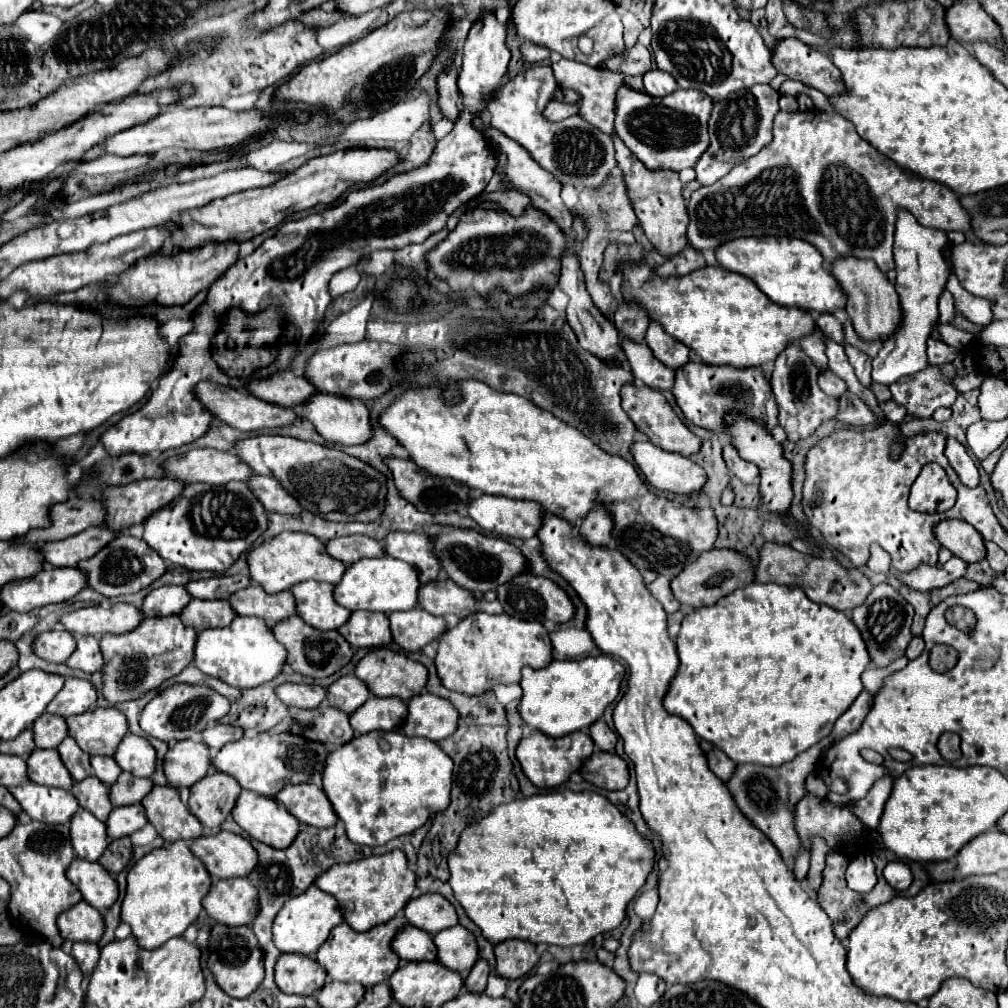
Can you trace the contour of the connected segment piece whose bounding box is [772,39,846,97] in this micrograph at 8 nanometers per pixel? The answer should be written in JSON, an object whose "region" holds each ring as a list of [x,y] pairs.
{"region":[[[780,39],[772,47],[772,65],[788,79],[802,81],[826,97],[844,93],[840,71],[826,53],[818,53],[798,39]]]}

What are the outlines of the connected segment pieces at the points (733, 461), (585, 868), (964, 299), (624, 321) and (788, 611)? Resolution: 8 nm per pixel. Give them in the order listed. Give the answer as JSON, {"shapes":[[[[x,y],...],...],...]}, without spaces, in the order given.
{"shapes":[[[[726,443],[726,445],[722,447],[722,457],[724,457],[728,469],[730,469],[742,483],[752,483],[752,481],[758,477],[758,467],[756,467],[754,463],[750,463],[750,461],[740,459],[740,455],[738,455],[738,451],[736,451],[736,447],[734,447],[732,443]]],[[[564,789],[564,791],[532,795],[532,797],[516,799],[512,803],[504,803],[504,805],[496,807],[490,815],[486,815],[480,823],[466,827],[464,833],[460,835],[456,851],[448,857],[448,867],[450,867],[450,887],[454,889],[456,899],[464,907],[466,915],[482,929],[484,937],[490,943],[500,943],[500,941],[506,941],[506,939],[528,939],[532,943],[572,947],[572,945],[586,945],[596,935],[616,929],[626,919],[628,903],[644,887],[648,875],[654,869],[654,857],[656,857],[656,853],[654,853],[652,841],[642,837],[636,831],[634,823],[626,815],[622,815],[604,795],[598,795],[598,793],[592,793],[592,791],[570,791],[570,789]]],[[[950,271],[950,279],[948,279],[946,289],[954,297],[954,307],[960,313],[964,313],[970,323],[976,323],[976,325],[990,325],[992,323],[992,303],[988,303],[988,299],[980,299],[980,297],[970,295],[968,291],[964,291],[958,285],[958,279],[954,277],[952,271]]],[[[620,303],[618,311],[614,315],[614,325],[622,333],[622,337],[632,339],[634,343],[640,343],[644,339],[644,333],[650,325],[650,319],[644,309],[640,309],[634,303]]],[[[752,583],[744,589],[734,591],[732,595],[718,599],[716,605],[700,607],[692,615],[686,615],[682,621],[678,639],[676,639],[676,647],[678,647],[678,657],[680,657],[680,669],[678,669],[678,675],[672,679],[672,685],[664,697],[664,707],[668,709],[668,713],[678,715],[684,721],[688,721],[700,739],[714,743],[734,763],[758,763],[758,765],[768,765],[768,767],[780,767],[782,763],[792,761],[798,753],[806,751],[808,747],[818,743],[822,735],[826,737],[832,731],[832,725],[836,723],[836,719],[852,705],[852,701],[864,689],[860,677],[866,665],[870,663],[868,649],[864,647],[864,639],[860,639],[860,631],[856,631],[856,625],[846,613],[836,611],[828,605],[810,603],[810,599],[798,587],[782,587],[776,583]]]]}

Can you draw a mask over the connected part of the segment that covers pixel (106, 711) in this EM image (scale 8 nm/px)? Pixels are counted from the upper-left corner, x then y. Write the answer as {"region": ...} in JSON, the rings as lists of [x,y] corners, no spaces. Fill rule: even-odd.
{"region":[[[94,707],[82,715],[70,717],[68,731],[82,751],[88,751],[90,755],[114,755],[116,747],[120,745],[120,739],[128,733],[128,719],[116,707]]]}

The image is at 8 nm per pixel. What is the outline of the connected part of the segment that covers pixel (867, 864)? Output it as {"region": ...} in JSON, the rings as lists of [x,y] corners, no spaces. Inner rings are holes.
{"region":[[[858,853],[852,857],[846,869],[848,887],[858,893],[868,893],[876,885],[876,869],[872,863],[870,853]]]}

